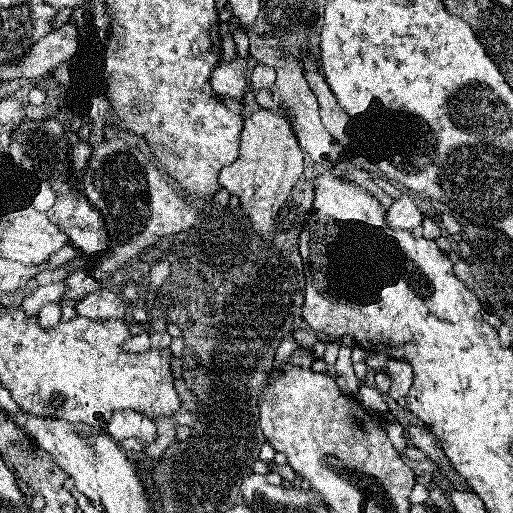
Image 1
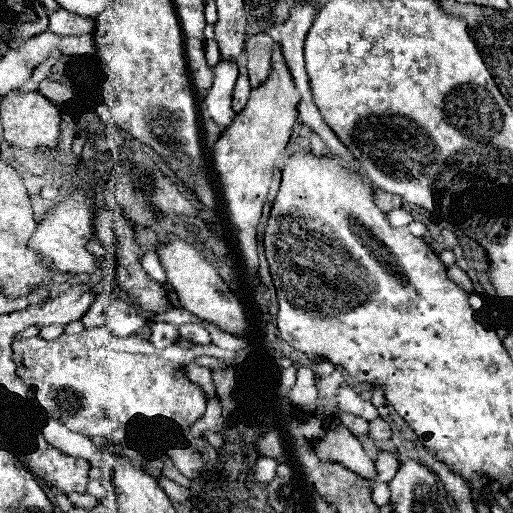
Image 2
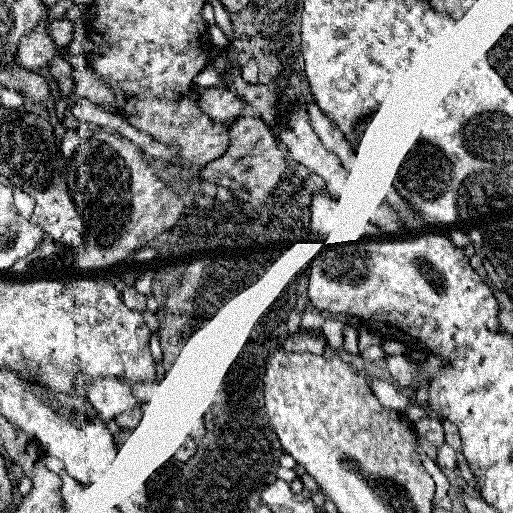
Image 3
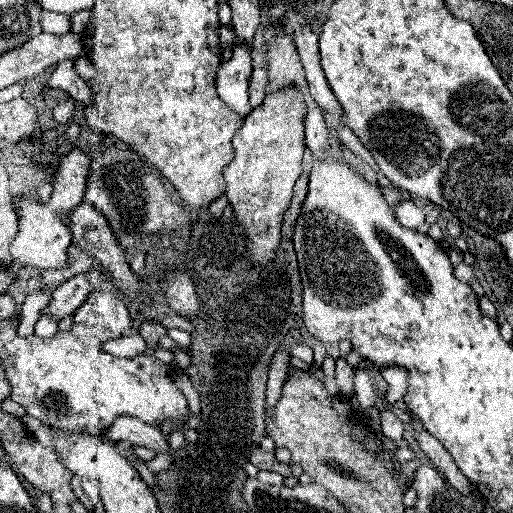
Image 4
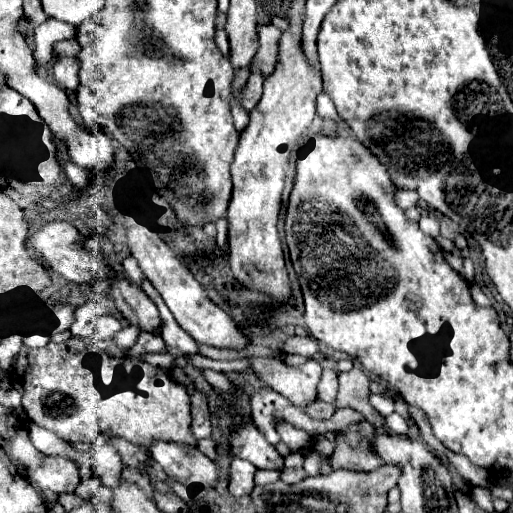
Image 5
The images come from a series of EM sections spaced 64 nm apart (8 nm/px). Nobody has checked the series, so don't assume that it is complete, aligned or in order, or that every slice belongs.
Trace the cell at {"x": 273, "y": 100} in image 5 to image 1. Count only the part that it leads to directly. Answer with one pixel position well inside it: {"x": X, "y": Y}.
{"x": 270, "y": 161}

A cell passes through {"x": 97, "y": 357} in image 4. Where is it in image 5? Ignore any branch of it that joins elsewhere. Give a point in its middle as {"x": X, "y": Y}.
{"x": 77, "y": 395}

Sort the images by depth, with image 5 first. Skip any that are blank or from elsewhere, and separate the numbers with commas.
5, 2, 4, 1, 3

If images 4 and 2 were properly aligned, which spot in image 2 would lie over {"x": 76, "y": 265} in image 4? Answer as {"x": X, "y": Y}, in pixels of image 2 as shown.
{"x": 89, "y": 261}

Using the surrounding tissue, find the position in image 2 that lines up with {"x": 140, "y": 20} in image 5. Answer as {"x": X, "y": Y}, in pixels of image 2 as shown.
{"x": 154, "y": 16}

